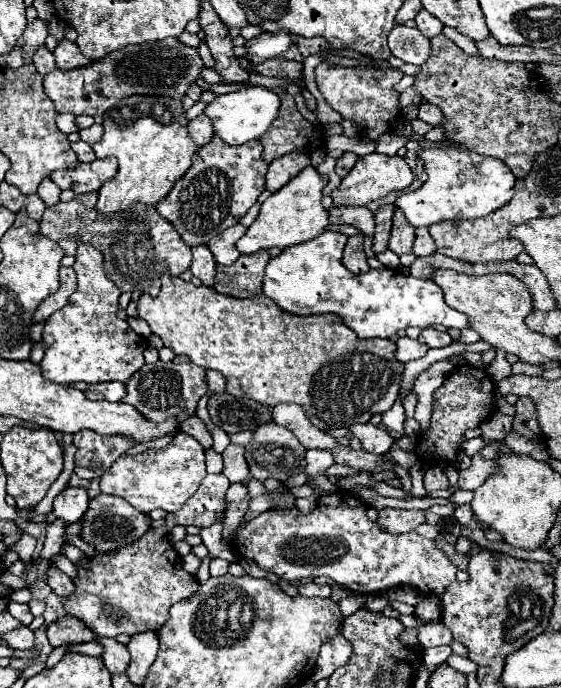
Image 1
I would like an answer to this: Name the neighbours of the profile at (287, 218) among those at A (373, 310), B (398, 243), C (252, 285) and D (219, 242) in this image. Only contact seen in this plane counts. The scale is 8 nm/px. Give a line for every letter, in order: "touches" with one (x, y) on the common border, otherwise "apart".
A: touches (305, 241)
B: apart
C: touches (254, 252)
D: touches (238, 240)

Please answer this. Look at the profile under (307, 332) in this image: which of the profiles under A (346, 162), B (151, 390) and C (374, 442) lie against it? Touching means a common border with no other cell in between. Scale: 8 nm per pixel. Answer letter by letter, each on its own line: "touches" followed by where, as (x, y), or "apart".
A: apart
B: touches (197, 365)
C: touches (358, 423)

